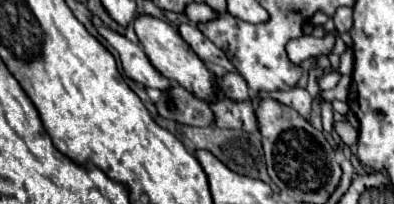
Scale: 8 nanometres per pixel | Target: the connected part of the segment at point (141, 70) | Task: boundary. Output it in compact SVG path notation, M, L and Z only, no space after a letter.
M93 19L95 29L101 33L101 37L105 37L105 41L119 53L121 59L121 67L123 73L137 81L143 83L145 87L155 87L155 89L167 89L169 87L169 79L163 77L161 73L157 73L157 69L153 69L151 61L145 57L145 51L141 49L141 45L129 41L125 35L107 29L99 19Z

